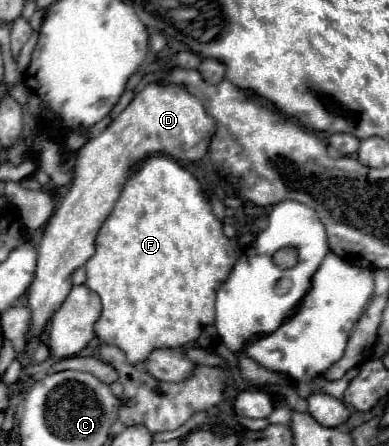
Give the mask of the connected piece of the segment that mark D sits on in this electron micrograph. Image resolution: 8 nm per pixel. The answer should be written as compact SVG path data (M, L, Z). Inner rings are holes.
M149 84L135 94L131 104L99 136L79 148L71 188L47 222L45 234L37 248L37 270L27 292L27 308L31 310L27 342L43 332L55 310L69 296L73 288L73 270L83 266L95 254L95 236L103 220L113 210L113 204L131 174L131 166L155 152L169 154L177 160L195 162L207 152L213 134L215 120L183 86Z

